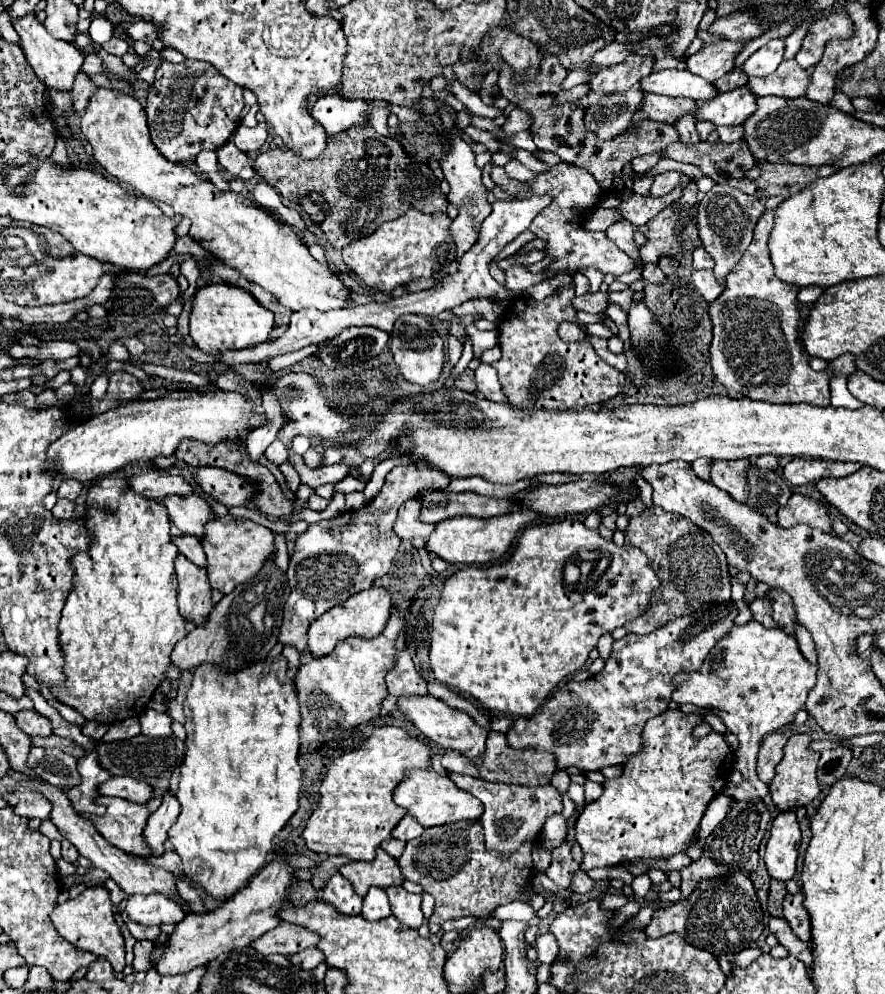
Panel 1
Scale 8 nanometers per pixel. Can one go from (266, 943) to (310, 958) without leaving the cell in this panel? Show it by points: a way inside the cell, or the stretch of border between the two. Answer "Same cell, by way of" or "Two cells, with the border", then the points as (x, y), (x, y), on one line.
Two cells, with the border (290, 958), (290, 956), (294, 955), (295, 953), (300, 953), (305, 949), (310, 949), (317, 946)

